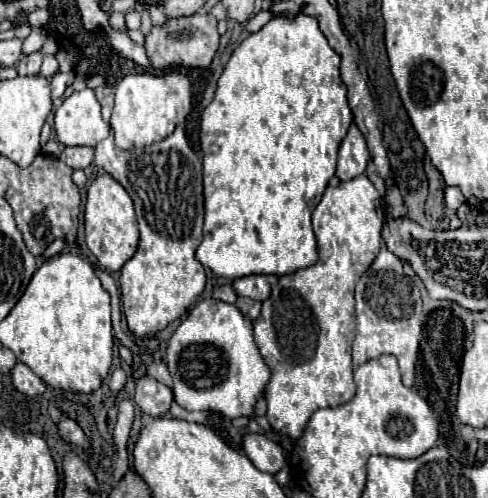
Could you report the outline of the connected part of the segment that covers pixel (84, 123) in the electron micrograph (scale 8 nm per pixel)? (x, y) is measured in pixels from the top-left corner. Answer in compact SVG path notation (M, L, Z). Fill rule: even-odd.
M94 89L72 93L54 115L54 129L62 145L96 147L110 133L110 123L102 119Z

